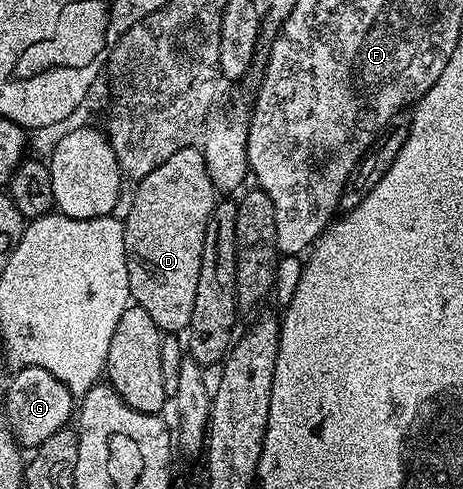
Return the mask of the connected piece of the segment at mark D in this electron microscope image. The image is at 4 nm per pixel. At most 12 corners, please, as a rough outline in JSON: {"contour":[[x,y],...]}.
{"contour":[[171,153],[123,221],[132,302],[163,333],[195,309],[219,192]]}

